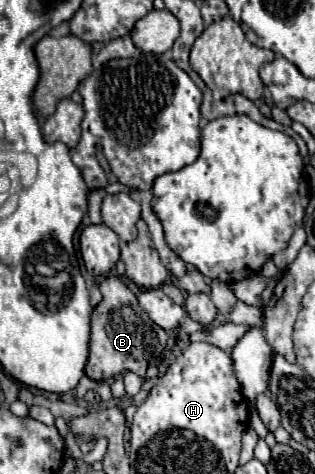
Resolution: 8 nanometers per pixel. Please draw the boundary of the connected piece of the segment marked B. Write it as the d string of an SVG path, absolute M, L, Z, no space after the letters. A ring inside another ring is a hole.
M114 275L102 279L98 285L104 299L92 311L92 337L86 363L86 375L94 381L108 381L122 371L144 375L148 365L158 363L168 341L168 333L152 323L140 309L136 295Z

